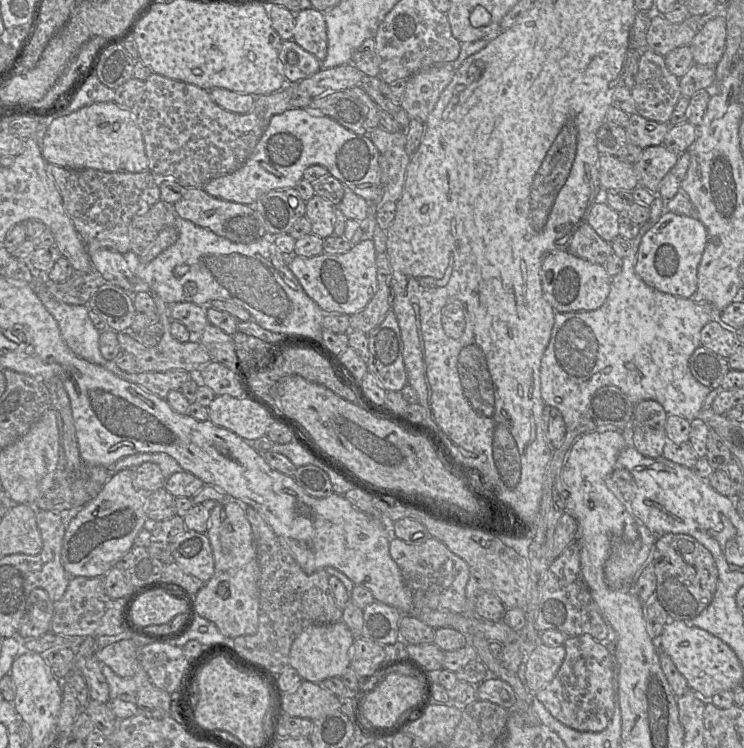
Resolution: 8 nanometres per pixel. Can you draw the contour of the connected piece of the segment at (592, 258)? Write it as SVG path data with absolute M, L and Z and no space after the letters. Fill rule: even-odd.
M582 222L576 229L567 250L577 257L601 265L614 252L611 243L603 240L587 222Z

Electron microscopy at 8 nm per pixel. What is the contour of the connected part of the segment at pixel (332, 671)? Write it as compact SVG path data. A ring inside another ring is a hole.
M341 620L332 624L314 624L305 628L293 641L289 653L289 666L294 668L302 680L321 683L331 677L341 677L350 666L351 650L355 638L349 628Z

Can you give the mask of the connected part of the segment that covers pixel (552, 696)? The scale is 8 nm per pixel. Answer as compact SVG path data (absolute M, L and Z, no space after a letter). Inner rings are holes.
M588 634L567 636L564 647L566 656L556 676L535 695L564 725L582 732L601 732L614 713L612 655L601 641Z

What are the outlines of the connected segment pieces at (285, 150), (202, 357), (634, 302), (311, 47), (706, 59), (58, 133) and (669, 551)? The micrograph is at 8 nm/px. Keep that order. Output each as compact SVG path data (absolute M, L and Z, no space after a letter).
M289 108L282 114L274 115L247 162L237 171L209 181L203 189L221 200L254 205L263 194L271 190L295 187L303 178L304 171L312 165L325 167L330 175L341 181L345 187L364 198L375 212L377 205L380 206L384 202L379 152L368 134L357 135L329 117L310 115L304 108Z
M147 289L153 296L156 312L159 321L163 325L163 335L160 342L154 347L147 347L138 341L130 331L117 332L118 341L122 349L122 353L128 353L135 357L139 372L166 372L170 370L184 370L190 373L191 377L197 377L200 370L211 362L211 357L204 346L193 338L188 342L179 342L170 331L171 317L169 315L169 307L156 293Z
M656 195L650 206L650 218L640 225L630 253L623 258L622 270L612 277L610 293L601 307L593 311L555 312L551 337L541 359L541 397L545 405L561 412L566 427L586 413L593 394L607 385L619 387L634 404L654 400L661 404L668 416L683 417L690 422L698 418L711 391L693 377L689 362L695 349L702 345L702 328L712 320L719 320L721 312L709 302L694 301L657 290L645 283L635 271L642 237L666 211L666 202Z
M309 8L295 14L293 40L306 51L323 61L327 55L328 38L324 13Z
M724 16L710 20L696 33L688 45L695 64L716 66L726 46L726 19Z
M114 101L94 103L52 120L43 138L42 154L47 163L74 170L140 173L149 169L143 135L131 110L120 107Z
M687 534L659 535L651 561L656 574L657 599L669 620L692 620L712 602L718 584L718 569L711 552Z

